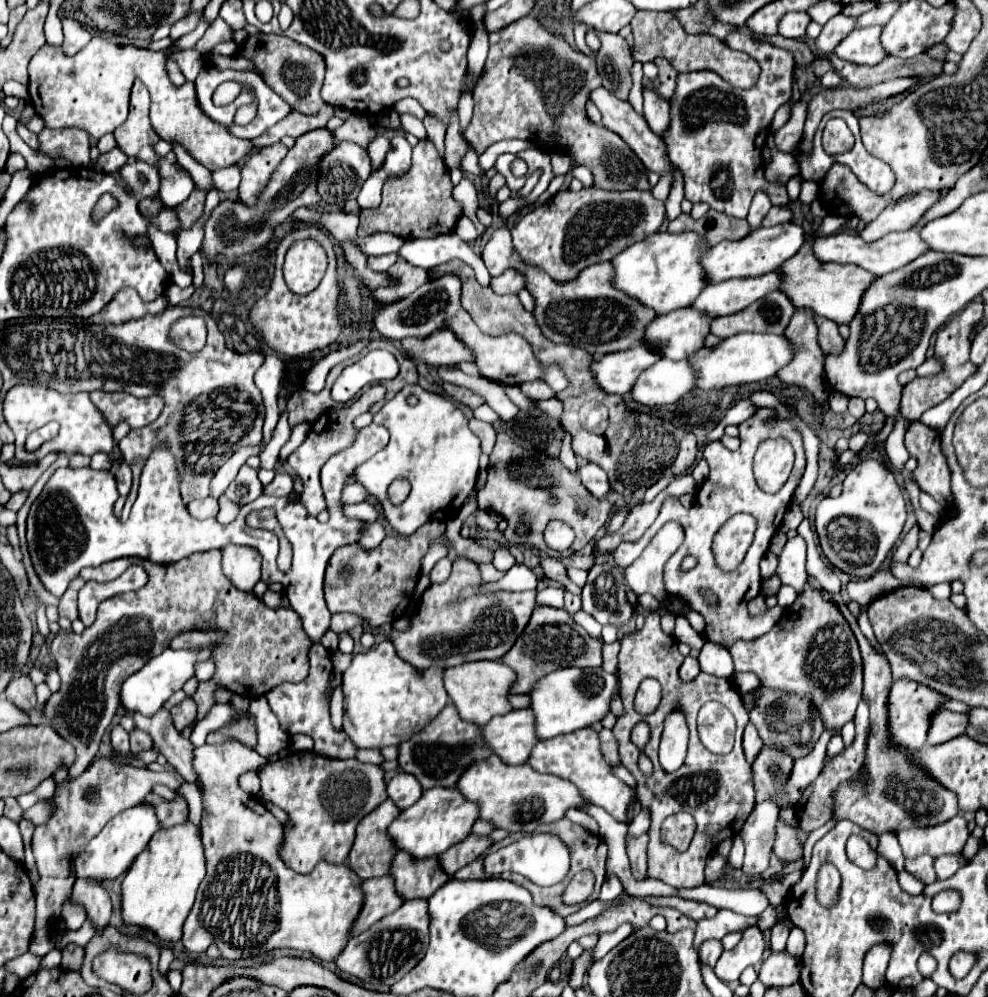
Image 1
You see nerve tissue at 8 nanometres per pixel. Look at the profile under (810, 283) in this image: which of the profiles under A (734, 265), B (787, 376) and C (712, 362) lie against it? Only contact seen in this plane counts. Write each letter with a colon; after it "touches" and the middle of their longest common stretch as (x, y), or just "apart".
A: touches (794, 254)
B: touches (806, 307)
C: apart

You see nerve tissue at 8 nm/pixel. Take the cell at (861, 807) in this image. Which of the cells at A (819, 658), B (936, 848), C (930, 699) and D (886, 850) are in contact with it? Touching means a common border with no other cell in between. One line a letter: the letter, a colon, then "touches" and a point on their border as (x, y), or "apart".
A: touches (849, 628)
B: touches (927, 826)
C: touches (889, 722)
D: touches (888, 831)

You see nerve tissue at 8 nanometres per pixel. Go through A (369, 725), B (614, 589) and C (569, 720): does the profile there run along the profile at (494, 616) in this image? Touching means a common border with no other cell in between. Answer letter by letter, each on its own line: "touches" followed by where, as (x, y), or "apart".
A: touches (410, 662)
B: apart
C: apart

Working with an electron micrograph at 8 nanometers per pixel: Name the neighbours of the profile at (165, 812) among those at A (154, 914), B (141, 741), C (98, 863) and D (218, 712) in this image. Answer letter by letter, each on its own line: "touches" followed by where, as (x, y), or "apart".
A: touches (174, 824)
B: apart
C: touches (154, 811)
D: apart

